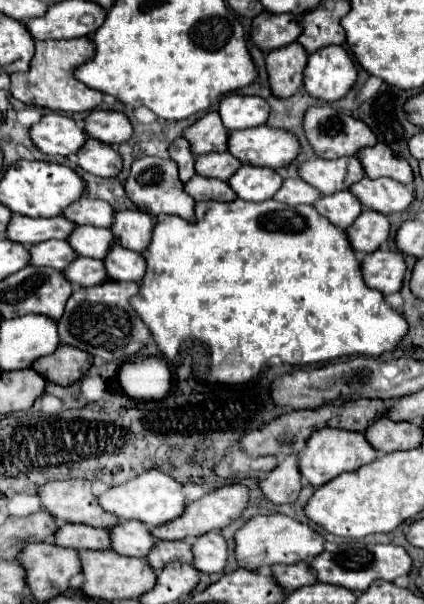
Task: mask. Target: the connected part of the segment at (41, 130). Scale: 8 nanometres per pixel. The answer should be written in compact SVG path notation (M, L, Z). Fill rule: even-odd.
M46 114L30 128L30 140L42 154L70 156L84 144L84 130L66 116Z

